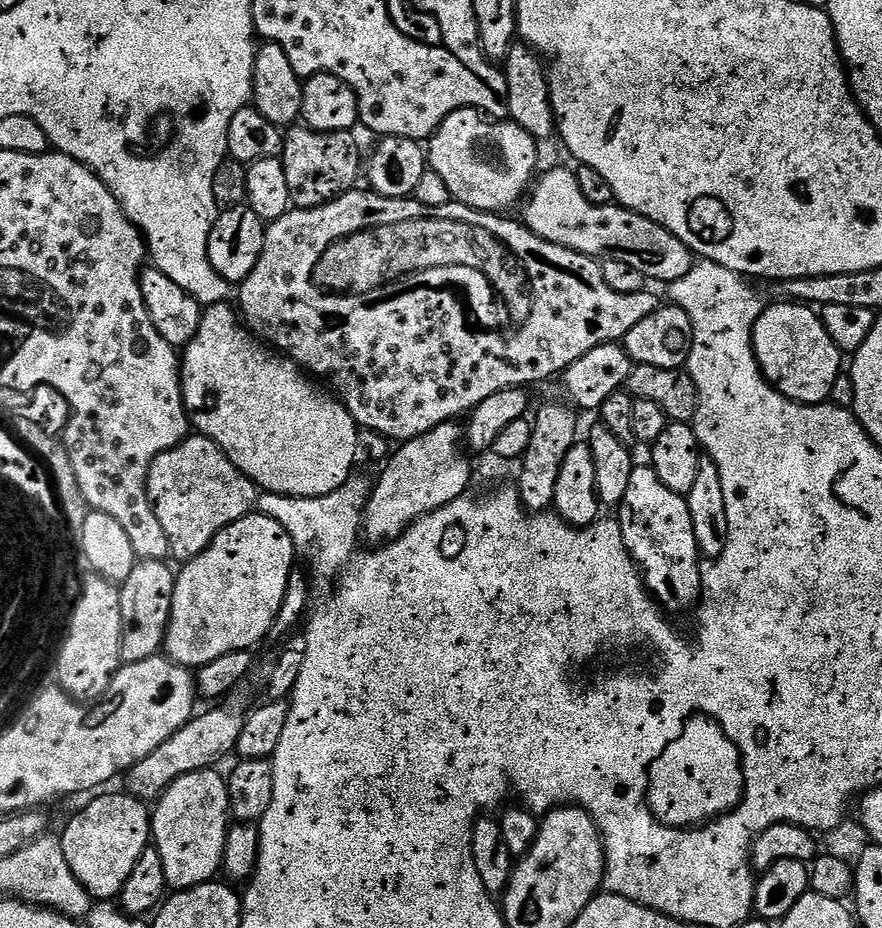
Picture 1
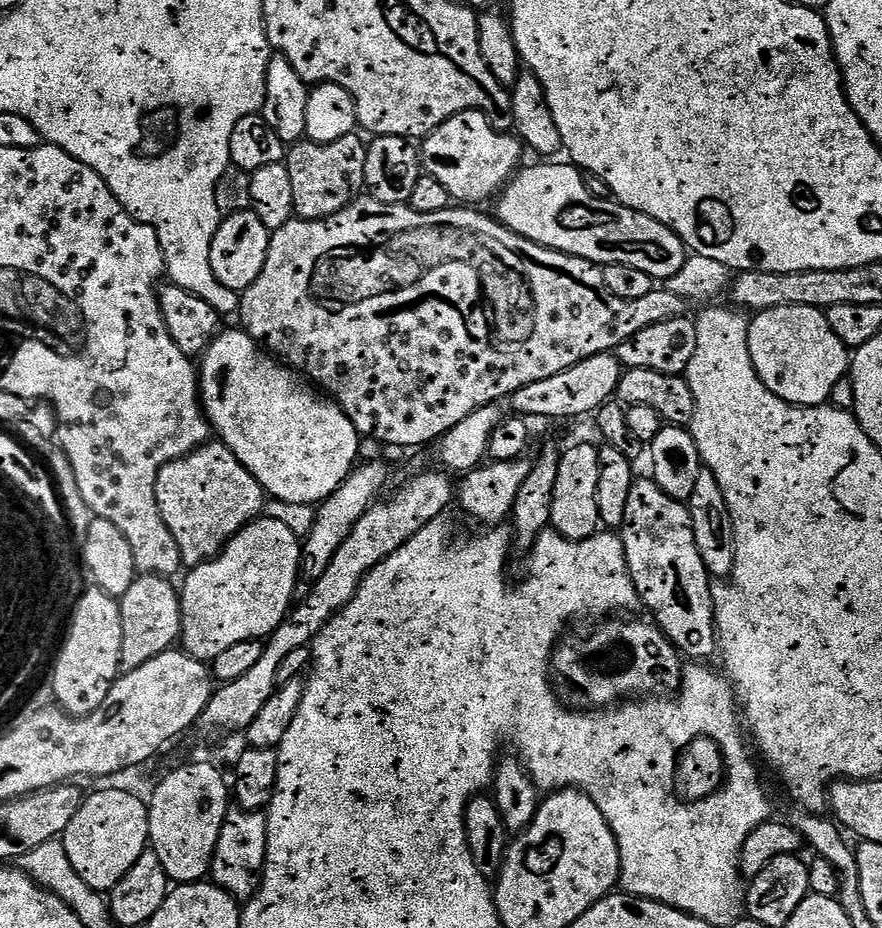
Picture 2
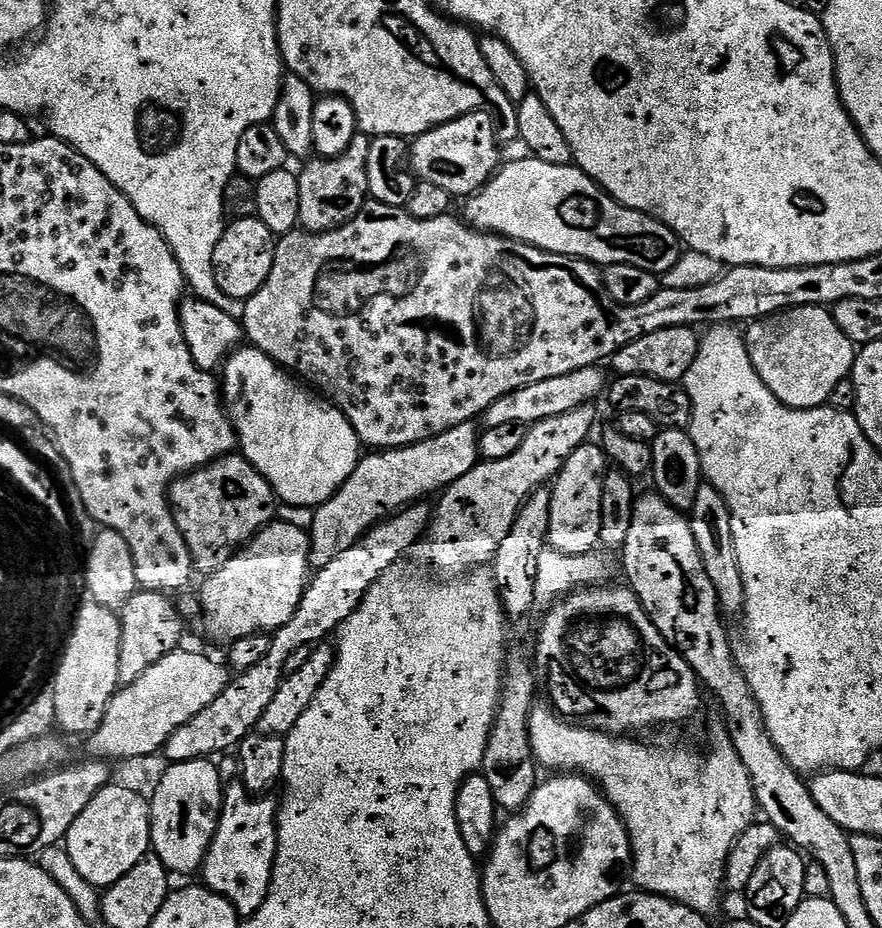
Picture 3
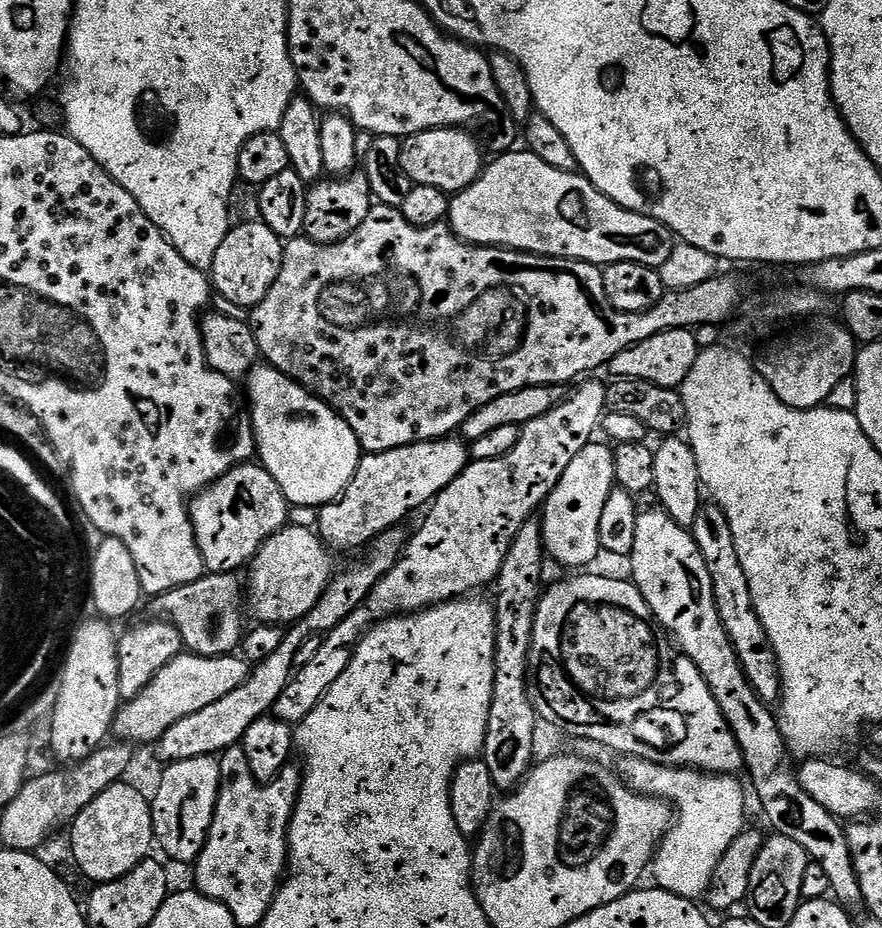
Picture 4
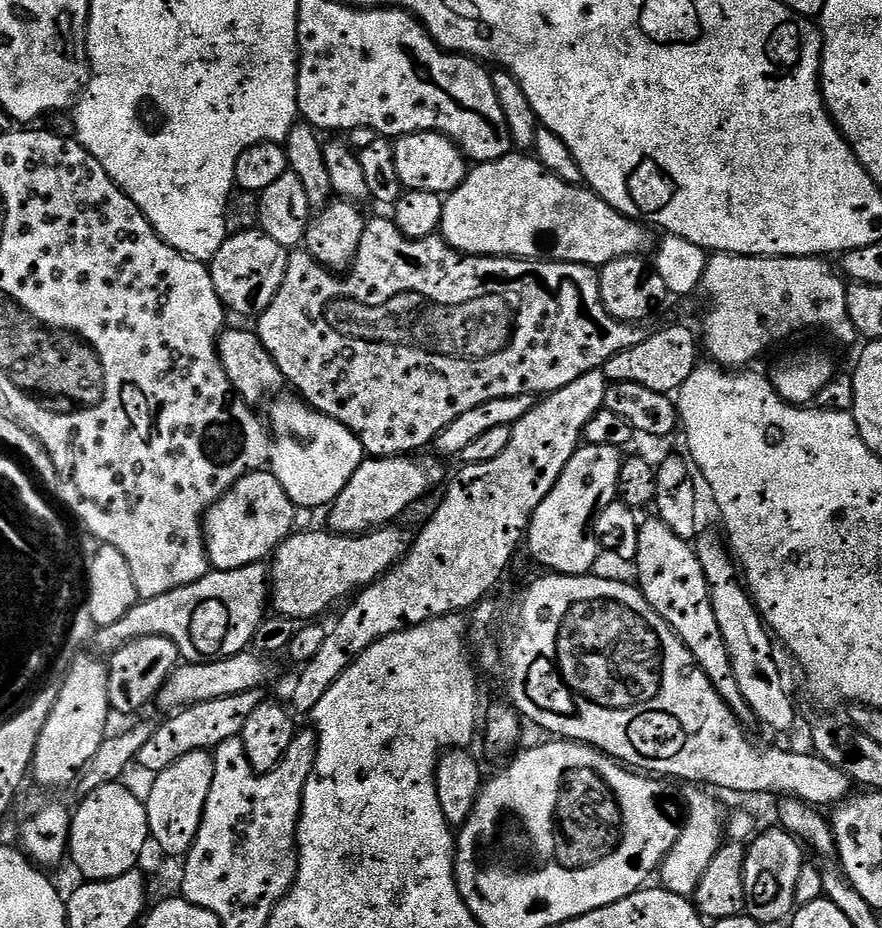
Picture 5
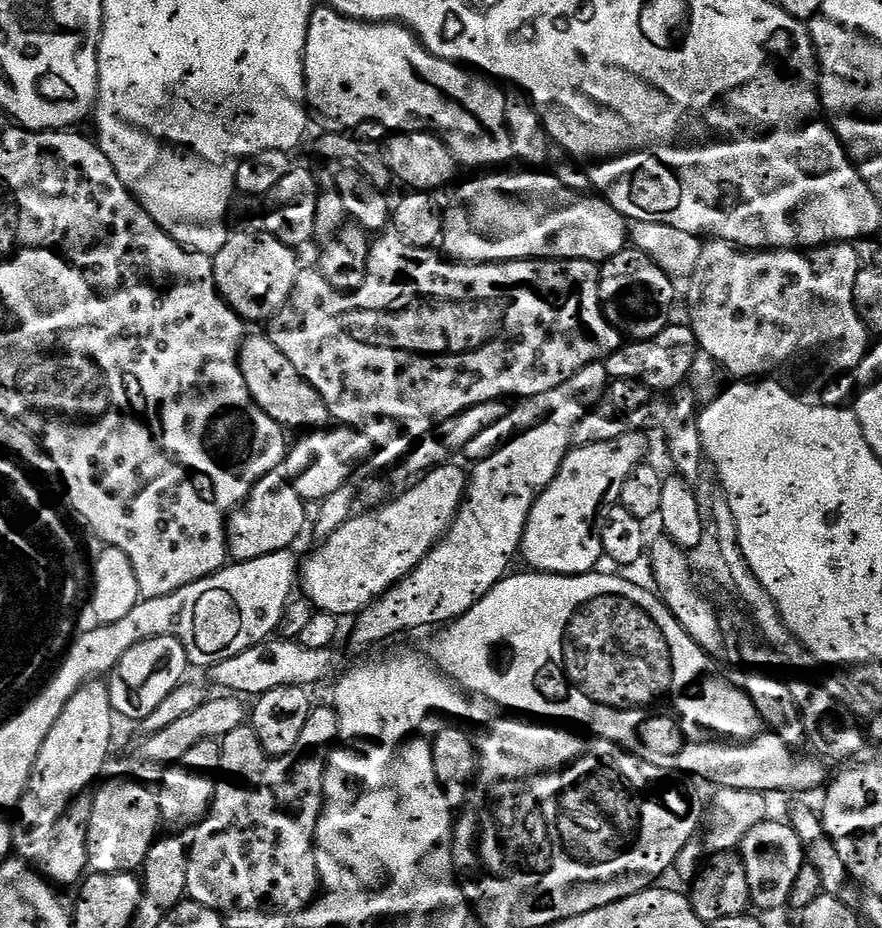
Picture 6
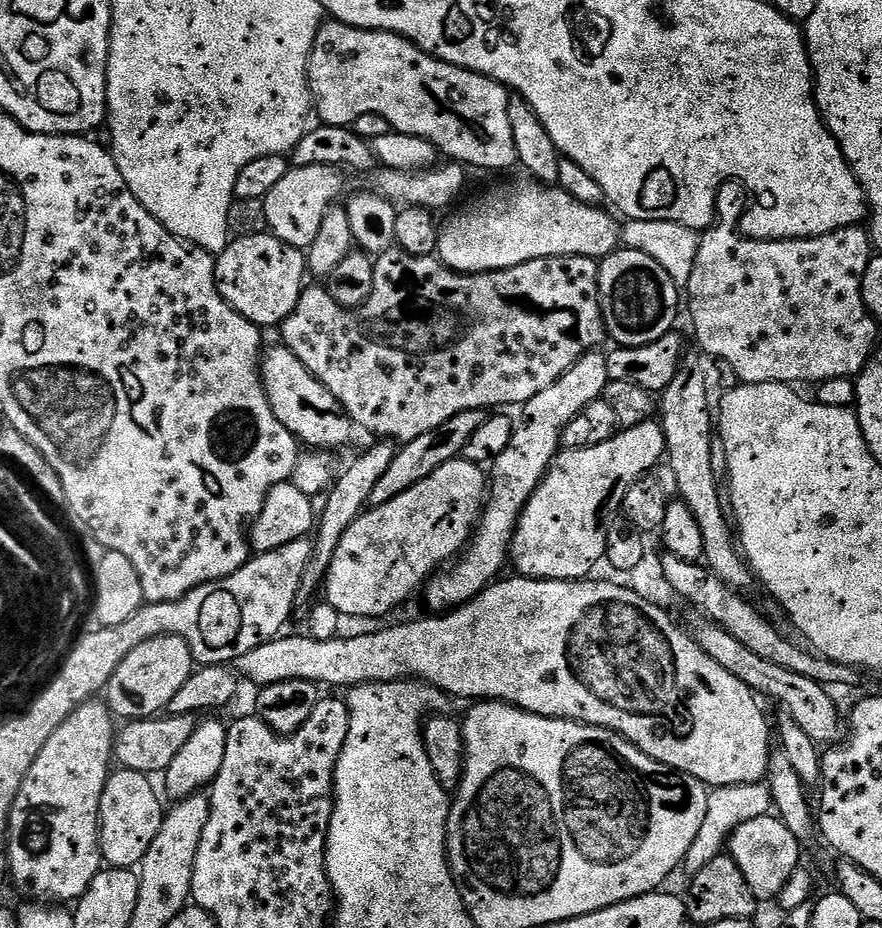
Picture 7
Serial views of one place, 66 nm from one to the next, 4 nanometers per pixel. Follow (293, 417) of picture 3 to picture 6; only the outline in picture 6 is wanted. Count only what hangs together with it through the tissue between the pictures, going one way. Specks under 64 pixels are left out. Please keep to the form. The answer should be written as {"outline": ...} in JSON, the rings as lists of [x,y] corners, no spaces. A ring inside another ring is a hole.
{"outline":[[[332,426],[327,430],[312,430],[300,441],[291,445],[286,457],[287,475],[294,478],[298,494],[307,500],[324,501],[328,495],[353,479],[352,471],[367,458],[373,455],[374,449],[370,438],[356,432],[353,428]]]}

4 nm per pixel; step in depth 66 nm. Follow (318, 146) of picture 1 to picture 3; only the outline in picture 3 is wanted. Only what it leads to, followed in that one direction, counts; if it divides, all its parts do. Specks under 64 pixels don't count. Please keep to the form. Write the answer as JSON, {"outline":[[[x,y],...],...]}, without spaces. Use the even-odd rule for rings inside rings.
{"outline":[[[357,134],[350,146],[342,154],[312,158],[307,161],[298,175],[298,214],[299,227],[306,232],[329,232],[350,222],[369,203],[368,159],[372,140]]]}

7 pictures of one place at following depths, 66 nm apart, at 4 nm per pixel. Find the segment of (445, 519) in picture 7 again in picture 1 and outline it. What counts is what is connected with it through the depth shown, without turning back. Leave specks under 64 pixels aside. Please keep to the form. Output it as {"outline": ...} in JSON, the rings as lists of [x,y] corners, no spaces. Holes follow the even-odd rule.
{"outline":[[[259,510],[226,526],[212,539],[210,547],[176,572],[174,602],[163,646],[168,659],[197,670],[232,651],[255,649],[255,644],[269,639],[297,560],[290,534]]]}

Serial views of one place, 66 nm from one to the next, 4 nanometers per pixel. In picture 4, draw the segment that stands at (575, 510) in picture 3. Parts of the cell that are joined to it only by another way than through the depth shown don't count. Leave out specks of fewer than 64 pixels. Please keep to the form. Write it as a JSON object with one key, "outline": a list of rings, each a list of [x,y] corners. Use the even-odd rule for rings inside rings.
{"outline":[[[607,443],[604,444],[587,444],[576,455],[574,462],[566,466],[566,474],[562,474],[558,486],[554,486],[542,505],[545,553],[565,569],[572,568],[568,570],[587,569],[584,567],[594,563],[596,555],[601,555],[602,552],[598,522],[602,522],[606,498],[610,498],[613,488],[617,487],[612,448]]]}

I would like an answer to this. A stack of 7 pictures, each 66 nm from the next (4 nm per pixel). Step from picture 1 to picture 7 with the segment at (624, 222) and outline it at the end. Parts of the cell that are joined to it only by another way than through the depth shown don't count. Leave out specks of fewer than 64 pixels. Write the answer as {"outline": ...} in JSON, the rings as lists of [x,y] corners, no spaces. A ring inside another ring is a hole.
{"outline":[[[523,178],[513,184],[504,184],[493,192],[477,198],[461,212],[453,211],[448,221],[439,225],[440,237],[436,251],[440,263],[456,272],[497,272],[513,268],[531,260],[547,256],[585,256],[587,260],[601,261],[622,244],[622,228],[604,213],[603,207],[595,208],[570,198],[559,186],[541,184],[538,180]]]}

